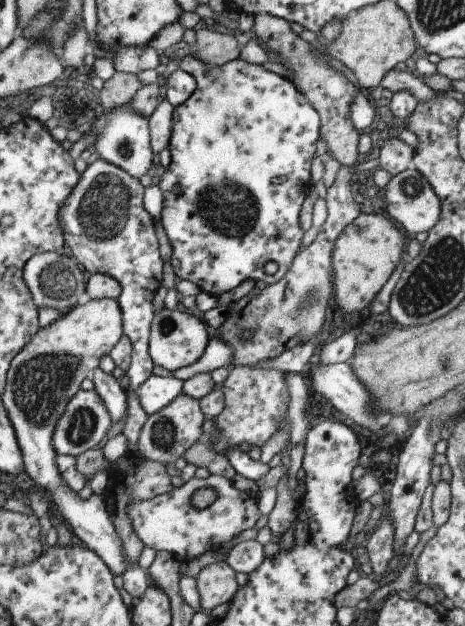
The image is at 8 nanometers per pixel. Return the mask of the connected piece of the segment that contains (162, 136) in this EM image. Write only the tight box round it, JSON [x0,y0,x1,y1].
[148,97,173,154]

